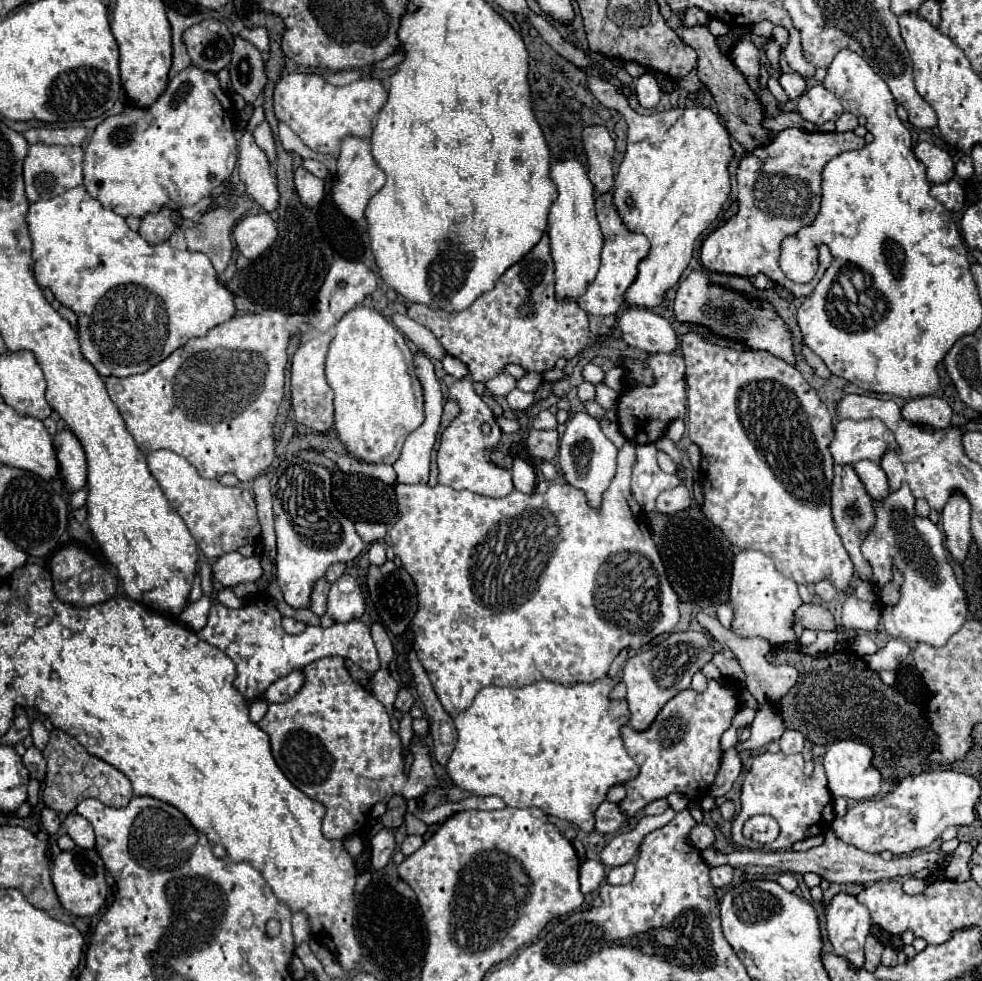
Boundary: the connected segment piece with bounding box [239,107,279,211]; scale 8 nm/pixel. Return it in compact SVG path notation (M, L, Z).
M257 107L243 131L243 137L239 139L239 175L245 183L247 193L265 209L273 211L279 201L277 193L277 179L271 173L271 165L265 157L265 153L257 147L253 131L259 123L265 121L263 109Z

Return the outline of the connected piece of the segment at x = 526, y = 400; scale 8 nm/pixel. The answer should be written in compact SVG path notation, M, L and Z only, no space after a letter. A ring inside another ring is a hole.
M513 389L507 395L507 403L509 403L509 407L513 411L523 411L523 409L527 409L533 403L533 395L531 393L523 393L521 389Z

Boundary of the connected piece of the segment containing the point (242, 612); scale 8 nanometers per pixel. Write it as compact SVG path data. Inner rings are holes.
M261 593L255 601L249 601L243 607L245 609L229 609L221 603L213 603L209 611L209 621L197 635L203 641L221 649L227 657L235 661L237 665L235 687L249 701L263 697L263 693L267 691L271 683L289 675L291 671L303 669L305 665L323 657L331 657L331 655L349 657L369 675L373 675L379 669L379 657L375 651L369 627L363 625L361 621L349 621L345 625L335 623L329 629L307 627L299 635L289 635L281 627L283 617L273 597Z

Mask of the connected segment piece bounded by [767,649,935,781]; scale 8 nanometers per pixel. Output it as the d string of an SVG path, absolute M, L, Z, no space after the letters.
M773 649L767 655L767 661L773 665L789 663L799 669L799 681L797 687L793 687L783 699L779 713L785 721L787 729L797 729L803 733L803 737L815 745L831 745L841 739L853 739L859 743L865 743L875 753L875 767L881 771L881 777L885 781L901 781L907 775L919 775L921 771L929 769L925 757L933 749L935 733L931 731L927 719L923 717L923 711L909 703L903 695L899 695L893 687L885 685L875 671L867 667L867 663L853 651L835 651L825 657L809 657L801 651L785 651L785 649Z

